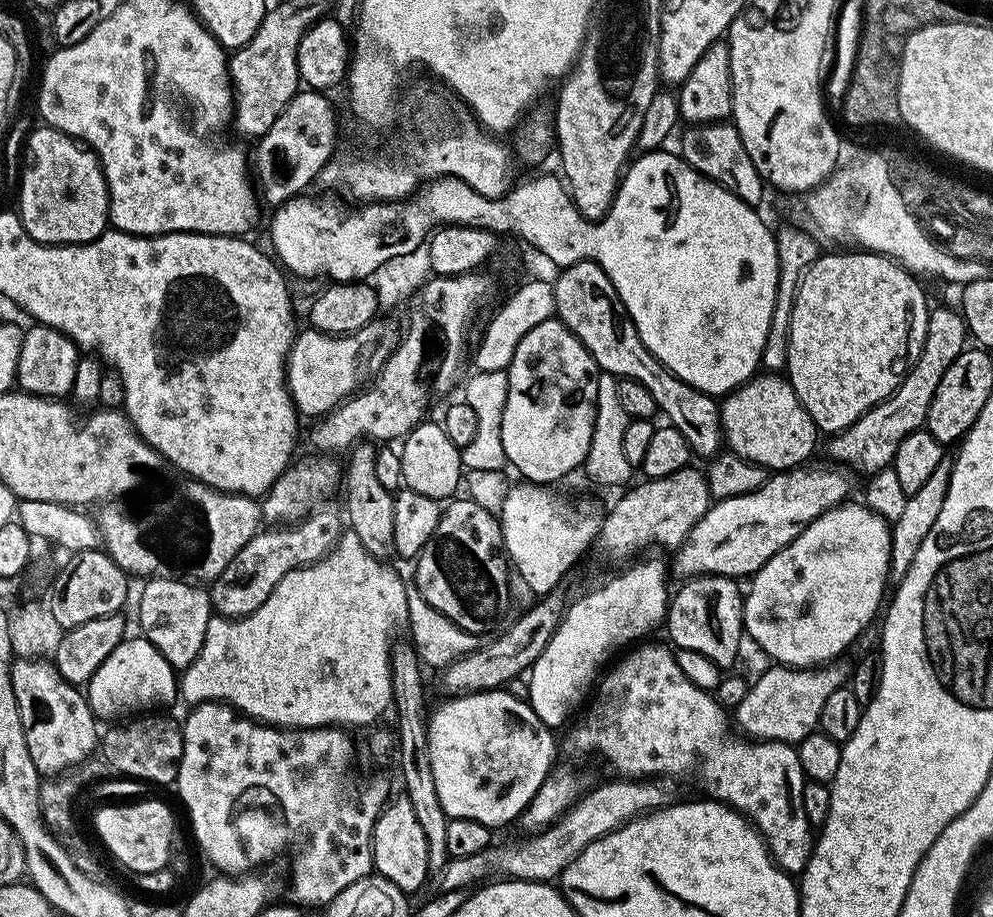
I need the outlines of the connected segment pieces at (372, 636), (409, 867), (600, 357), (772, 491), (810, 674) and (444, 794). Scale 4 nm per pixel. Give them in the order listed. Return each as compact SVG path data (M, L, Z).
M351 530L341 531L335 548L330 549L327 556L312 564L305 565L304 568L296 568L290 574L286 574L286 578L282 578L282 582L278 582L278 586L274 586L270 598L266 598L266 602L262 602L262 606L258 606L258 610L239 618L229 618L219 614L213 615L210 626L206 630L206 642L202 642L202 650L198 654L198 658L194 658L194 662L188 668L183 669L182 675L179 677L178 692L182 700L185 700L188 706L204 704L207 700L219 700L232 705L237 712L244 713L245 717L258 720L261 724L275 724L282 728L326 728L329 726L349 726L348 724L374 723L387 708L389 711L394 700L388 631L391 630L396 616L404 616L408 612L408 620L412 623L413 637L411 636L411 639L414 641L414 647L419 652L421 661L425 665L443 666L452 664L458 658L462 658L478 648L477 637L473 633L462 630L453 620L446 618L438 610L434 610L434 606L427 604L418 590L412 590L407 600L402 589L392 588L396 584L396 572L392 568L387 568L388 566L387 563L381 562L375 556L369 554L366 546L362 546L356 532Z
M404 794L389 799L372 831L372 867L407 894L420 889L430 873L427 868L426 835Z
M573 264L567 266L572 272L568 270L568 276L563 276L564 280L560 279L559 276L556 276L554 280L556 291L555 315L575 334L578 342L582 342L582 346L586 346L586 350L594 358L597 369L600 372L608 372L610 375L622 380L642 382L642 386L646 386L646 390L650 390L650 395L653 396L657 409L661 413L665 412L668 415L667 423L676 428L682 434L682 438L686 438L686 442L692 447L692 451L697 457L711 458L717 455L724 444L724 429L720 426L720 404L717 397L708 396L702 390L682 382L682 378L678 378L673 374L645 346L634 326L634 322L630 318L630 314L626 310L626 306L622 302L622 298L616 296L616 291L610 282L610 278L604 280L604 288L600 288L600 284L596 284L596 268L588 268L588 276L584 276L584 268L576 268Z
M812 466L777 471L775 474L769 475L762 487L750 494L715 501L708 509L708 513L698 522L698 526L694 526L694 530L690 530L688 541L675 549L676 561L670 564L671 571L673 573L676 571L680 578L698 576L727 576L729 578L745 576L748 578L755 574L767 560L774 558L774 554L778 554L778 550L782 550L787 544L794 542L794 538L798 538L798 534L802 534L802 530L806 530L806 526L810 526L810 522L814 522L814 518L818 518L826 510L840 507L851 497L848 495L852 492L851 478L853 479L853 477L843 467L808 467Z
M829 662L815 668L768 667L772 668L766 669L756 681L754 679L751 681L748 693L741 704L735 707L735 723L737 720L744 727L743 735L753 740L777 740L783 744L799 745L800 741L817 731L822 706L826 703L826 698L830 698L830 694L834 694L834 690L845 687L844 668L840 662Z
M508 690L466 692L445 701L433 712L431 709L426 720L430 765L442 810L449 818L470 818L489 826L508 824L511 820L513 823L553 771L552 763L556 760L553 729L544 725L538 714L534 714L527 699L520 697L519 700Z

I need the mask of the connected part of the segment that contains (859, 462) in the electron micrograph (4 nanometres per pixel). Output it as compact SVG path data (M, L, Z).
M933 307L928 314L924 348L916 363L908 369L904 380L885 400L866 410L866 414L862 414L858 422L846 426L846 430L835 433L829 439L832 440L828 444L828 456L832 459L829 461L853 473L873 474L887 469L894 454L898 454L898 446L902 446L903 440L925 427L926 414L930 410L931 400L934 399L934 390L938 390L938 382L942 382L942 374L946 374L950 362L954 362L954 358L964 352L969 340L968 323L955 307Z

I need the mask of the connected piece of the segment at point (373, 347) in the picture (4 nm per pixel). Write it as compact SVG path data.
M380 322L370 323L346 336L329 336L311 326L305 329L305 332L304 329L297 331L292 349L288 352L288 392L299 413L305 417L320 418L343 404L361 386L367 385L368 375L381 371L390 352L384 349L384 328Z

